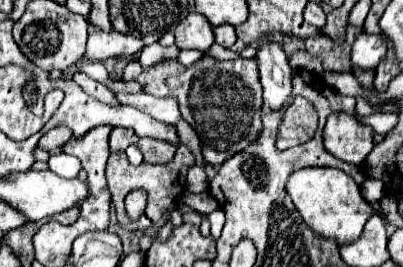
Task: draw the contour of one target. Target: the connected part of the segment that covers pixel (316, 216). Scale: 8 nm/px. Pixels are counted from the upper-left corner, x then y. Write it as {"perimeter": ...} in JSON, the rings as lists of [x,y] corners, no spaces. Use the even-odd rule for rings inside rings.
{"perimeter":[[[301,168],[301,170],[295,170],[287,182],[287,194],[291,196],[303,222],[307,222],[307,226],[315,234],[319,234],[323,238],[331,238],[339,246],[359,240],[367,218],[371,214],[375,214],[371,204],[361,196],[361,190],[355,184],[355,180],[339,168]]]}

